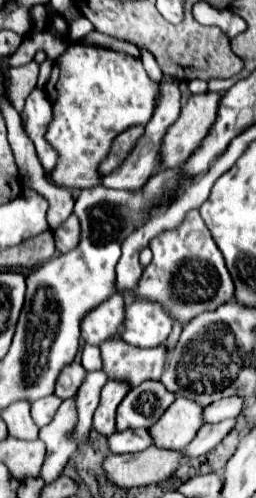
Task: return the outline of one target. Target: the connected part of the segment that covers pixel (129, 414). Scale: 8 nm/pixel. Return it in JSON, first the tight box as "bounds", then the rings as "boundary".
{"bounds":[116,381,176,431],"boundary":[[[144,381],[138,387],[132,387],[124,401],[118,405],[116,413],[116,431],[128,427],[148,429],[162,413],[172,405],[176,397],[164,389],[160,381]]]}

